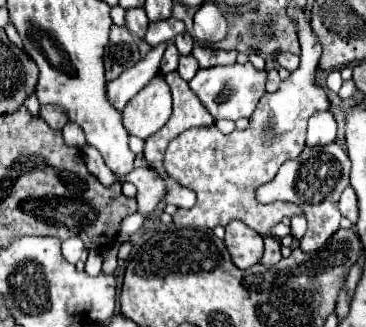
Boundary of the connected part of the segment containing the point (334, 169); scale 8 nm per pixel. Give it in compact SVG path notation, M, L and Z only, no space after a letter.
M336 142L328 144L326 148L304 148L302 156L282 164L276 178L256 190L256 200L262 204L270 204L274 200L288 200L298 204L308 220L308 230L300 240L300 248L304 252L314 252L340 228L342 216L338 210L338 198L350 184L348 172L350 158L340 146L336 146Z

